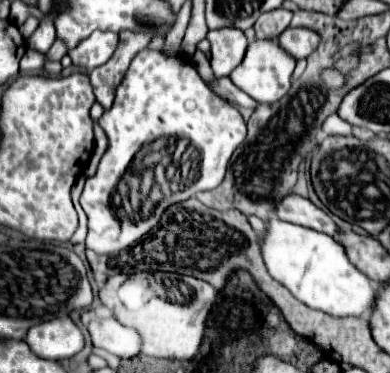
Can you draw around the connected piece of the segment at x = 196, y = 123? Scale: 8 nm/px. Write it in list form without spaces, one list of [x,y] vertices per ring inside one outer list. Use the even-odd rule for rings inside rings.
[[[142,49],[130,63],[130,69],[116,89],[114,105],[100,117],[100,127],[110,139],[110,147],[100,159],[98,171],[86,181],[80,197],[80,205],[88,215],[86,247],[100,255],[116,255],[130,247],[142,235],[146,235],[160,219],[166,207],[186,201],[198,191],[214,189],[222,183],[228,161],[234,149],[246,137],[246,123],[236,107],[208,89],[190,61],[180,57],[166,57],[160,51]],[[162,137],[186,139],[198,153],[198,167],[190,167],[188,177],[180,187],[172,187],[168,193],[160,193],[156,203],[150,203],[150,215],[144,217],[136,209],[126,209],[114,201],[118,183],[130,167],[134,155]]]

